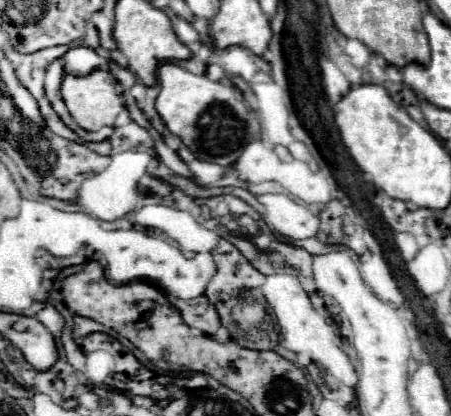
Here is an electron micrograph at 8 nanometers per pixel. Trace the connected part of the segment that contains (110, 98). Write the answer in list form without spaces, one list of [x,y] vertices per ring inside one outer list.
[[[93,70],[87,76],[65,76],[61,84],[61,94],[63,102],[69,108],[73,120],[83,128],[83,130],[99,130],[101,126],[113,126],[119,112],[125,108],[121,90],[117,88],[119,82],[113,78],[111,72],[103,70]]]

